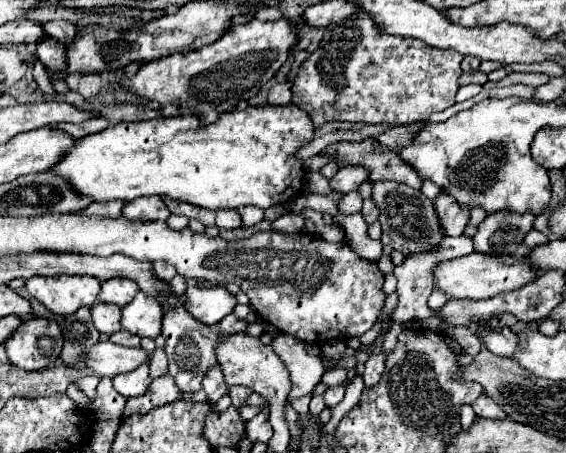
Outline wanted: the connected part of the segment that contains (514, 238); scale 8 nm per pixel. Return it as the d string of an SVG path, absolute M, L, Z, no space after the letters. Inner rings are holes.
M511 211L487 215L473 237L475 251L489 255L515 253L517 245L521 245L525 235L533 229L533 219L535 217L529 213L517 215Z

